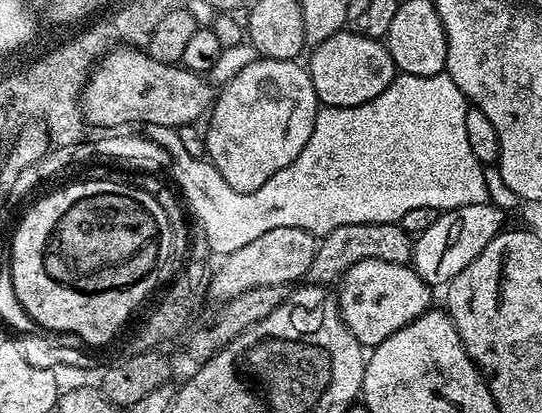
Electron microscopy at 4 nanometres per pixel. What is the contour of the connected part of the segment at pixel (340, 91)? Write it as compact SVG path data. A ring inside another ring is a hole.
M344 31L325 39L310 50L311 58L305 61L307 74L313 79L320 106L357 107L377 99L385 87L397 76L393 59L382 40Z

